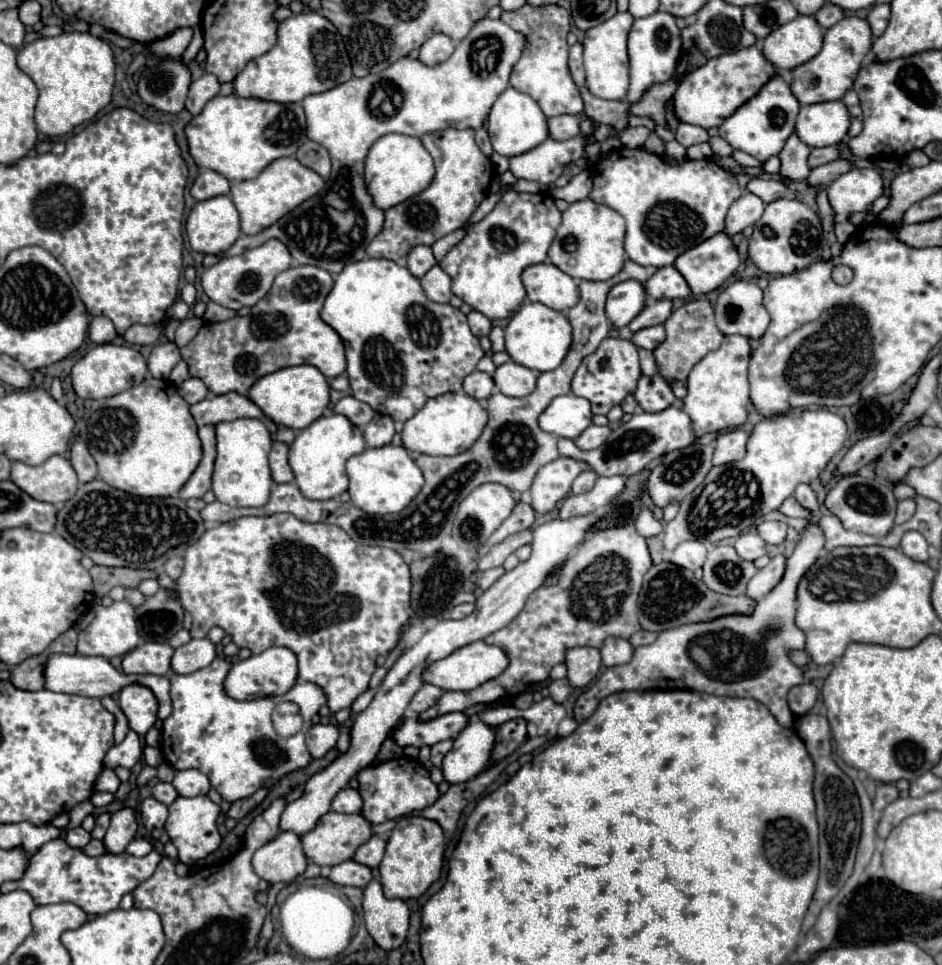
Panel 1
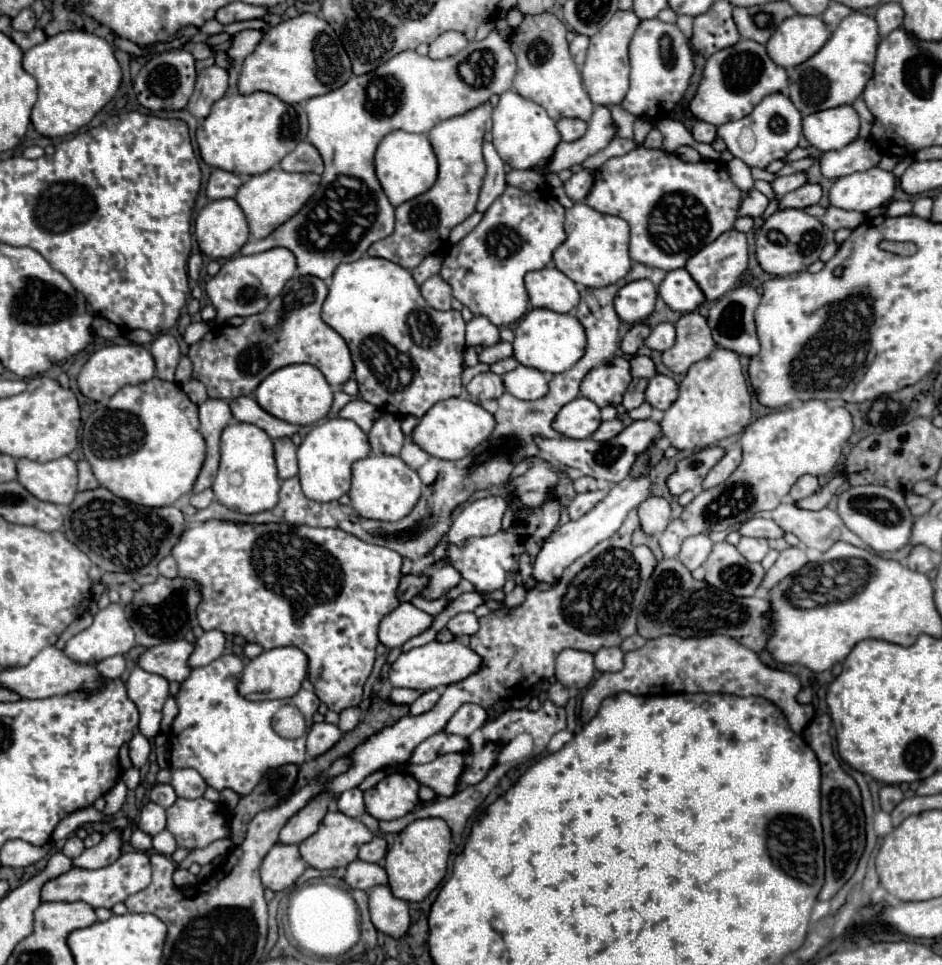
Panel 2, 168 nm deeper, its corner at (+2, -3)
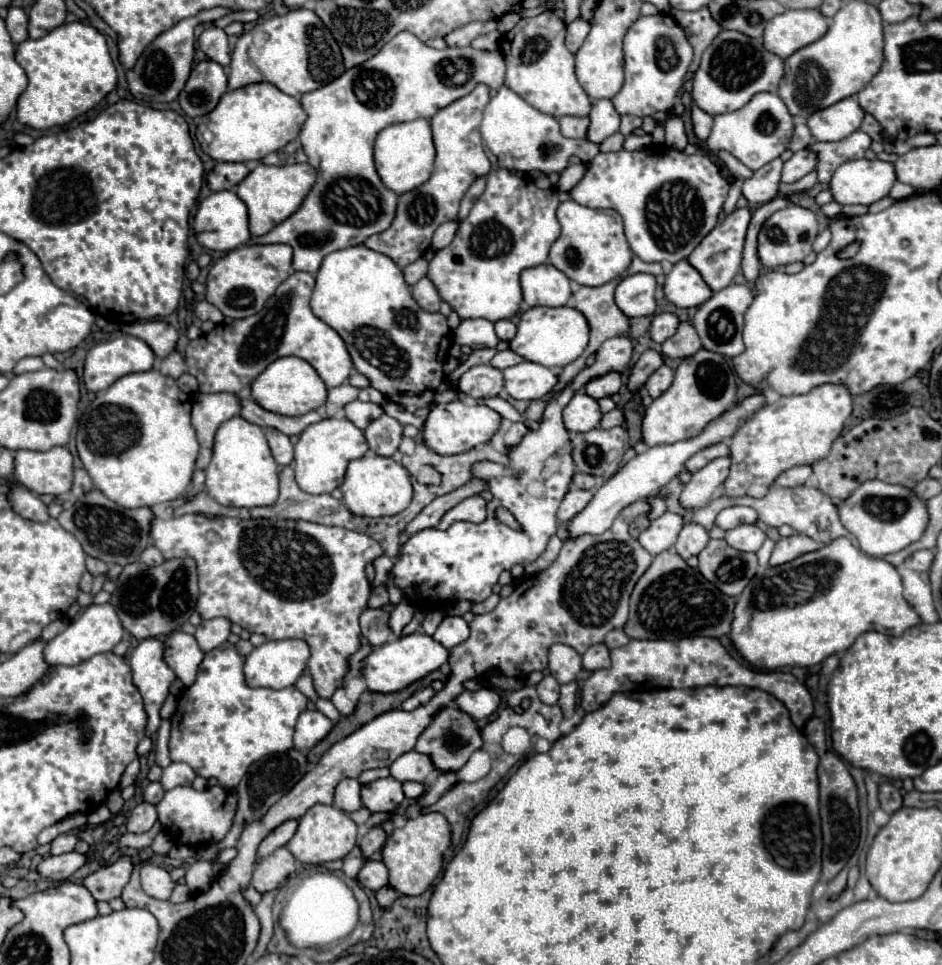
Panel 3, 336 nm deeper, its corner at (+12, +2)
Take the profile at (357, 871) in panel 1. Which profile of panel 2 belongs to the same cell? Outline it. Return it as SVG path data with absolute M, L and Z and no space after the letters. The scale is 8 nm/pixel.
M354 861L348 865L348 873L344 877L344 881L352 887L352 889L362 889L362 891L370 891L378 885L386 885L388 883L388 875L384 871L384 867L376 865L376 863L366 863L366 861Z

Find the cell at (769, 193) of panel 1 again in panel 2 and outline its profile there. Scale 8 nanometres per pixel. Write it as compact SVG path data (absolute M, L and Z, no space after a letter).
M800 171L800 173L792 173L792 175L786 175L786 177L774 179L774 181L772 181L772 189L774 189L774 193L776 193L778 197L782 197L782 195L786 195L786 193L802 187L806 181L808 181L806 171Z

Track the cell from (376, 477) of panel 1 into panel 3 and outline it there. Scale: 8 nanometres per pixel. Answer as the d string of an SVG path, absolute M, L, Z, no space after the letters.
M370 454L348 464L344 482L340 486L344 504L354 516L394 516L408 508L412 500L412 482L406 468L392 458Z

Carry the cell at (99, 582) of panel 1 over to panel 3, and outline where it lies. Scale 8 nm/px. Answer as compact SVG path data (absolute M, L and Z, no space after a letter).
M86 558L86 568L92 576L102 576L102 574L108 572L108 566L104 562L96 560L96 558Z

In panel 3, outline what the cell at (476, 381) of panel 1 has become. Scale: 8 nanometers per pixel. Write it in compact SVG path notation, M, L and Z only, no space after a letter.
M488 364L470 368L468 372L464 372L460 376L460 382L458 382L458 390L476 398L476 400L496 396L502 388L504 388L502 372Z

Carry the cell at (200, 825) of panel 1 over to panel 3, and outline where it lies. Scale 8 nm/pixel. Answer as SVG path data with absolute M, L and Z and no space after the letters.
M178 786L166 792L166 796L156 804L158 808L158 820L164 826L170 836L174 836L180 844L196 846L196 844L208 844L218 842L226 836L226 832L232 826L232 818L236 812L236 796L232 790L226 790L222 786L210 786L204 792L198 792L190 786Z

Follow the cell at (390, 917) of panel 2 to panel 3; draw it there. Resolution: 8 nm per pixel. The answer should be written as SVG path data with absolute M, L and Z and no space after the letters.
M384 886L380 890L376 890L376 902L378 906L392 906L392 902L396 900L396 890L390 886Z

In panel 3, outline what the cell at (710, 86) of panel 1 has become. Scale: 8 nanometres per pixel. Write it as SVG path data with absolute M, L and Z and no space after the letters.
M722 30L704 50L700 66L692 78L692 100L700 110L716 116L742 108L758 92L776 92L784 74L784 60L768 52L760 40L734 30Z

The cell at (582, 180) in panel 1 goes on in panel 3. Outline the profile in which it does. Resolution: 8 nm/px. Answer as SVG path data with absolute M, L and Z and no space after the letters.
M572 164L568 166L562 174L560 174L560 180L556 184L556 190L562 190L562 192L570 192L584 176L586 172L586 166L584 164Z

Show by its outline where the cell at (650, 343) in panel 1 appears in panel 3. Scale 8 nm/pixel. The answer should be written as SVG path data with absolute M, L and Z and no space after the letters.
M668 312L652 316L650 338L652 338L654 342L662 344L666 338L670 338L670 336L676 332L676 328L678 328L678 322L680 322L680 320L678 320L678 316L674 316L674 314L668 314Z

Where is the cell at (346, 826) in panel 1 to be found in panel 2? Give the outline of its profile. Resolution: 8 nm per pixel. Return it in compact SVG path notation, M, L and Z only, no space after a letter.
M334 809L324 815L318 831L300 843L300 855L314 869L338 869L338 867L346 867L352 861L356 861L360 845L368 843L372 837L374 835L366 829L366 825L360 819L348 817Z

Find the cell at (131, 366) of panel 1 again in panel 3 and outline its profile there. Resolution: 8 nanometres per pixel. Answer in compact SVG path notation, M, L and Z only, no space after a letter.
M120 336L116 340L100 342L100 344L96 344L94 348L88 350L86 360L84 360L82 380L84 380L86 390L100 392L100 390L106 390L112 382L116 382L118 378L122 378L126 374L146 372L146 370L154 368L154 362L156 362L156 356L144 340L140 340L136 336Z

